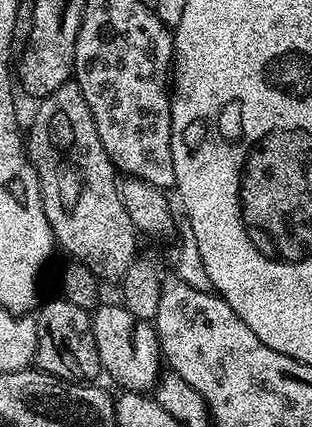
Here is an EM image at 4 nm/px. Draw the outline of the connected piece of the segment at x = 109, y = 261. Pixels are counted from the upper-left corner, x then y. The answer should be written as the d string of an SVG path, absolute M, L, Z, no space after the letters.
M74 81L66 82L62 89L54 89L40 100L38 115L34 123L26 131L28 160L34 165L40 182L40 196L46 217L50 221L53 240L69 251L71 258L77 263L86 265L101 281L123 279L126 269L137 258L136 226L130 221L126 209L122 209L122 197L118 197L118 171L112 166L112 158L102 149L102 137L98 137L98 129L94 125L94 117L90 113L90 105L86 105L86 97L82 97L82 89Z

